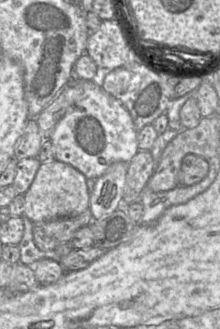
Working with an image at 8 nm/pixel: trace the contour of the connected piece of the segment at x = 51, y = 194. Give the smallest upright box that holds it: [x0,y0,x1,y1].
[24,159,90,223]

